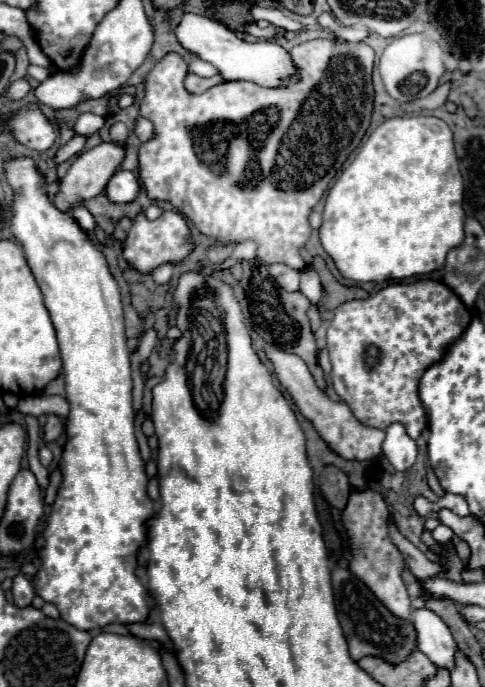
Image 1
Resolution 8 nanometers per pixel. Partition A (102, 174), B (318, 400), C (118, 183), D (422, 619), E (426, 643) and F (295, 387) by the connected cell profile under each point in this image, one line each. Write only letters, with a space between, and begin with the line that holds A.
A
B F
C
D E

